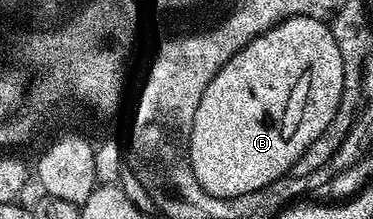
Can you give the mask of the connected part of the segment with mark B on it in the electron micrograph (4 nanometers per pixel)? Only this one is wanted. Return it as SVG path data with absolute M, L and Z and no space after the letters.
M311 16L285 17L251 42L247 42L247 46L243 46L243 50L239 50L233 55L221 67L219 74L215 74L215 78L211 78L211 82L207 82L207 90L203 90L203 98L199 98L199 110L195 110L195 122L191 126L191 134L187 139L189 166L193 169L197 185L203 190L207 190L207 194L230 200L236 196L251 194L255 190L268 188L269 184L275 182L279 177L290 175L295 162L299 162L301 155L316 145L317 139L323 134L323 130L327 130L327 126L331 126L331 118L335 118L342 98L343 54L339 54L339 46L333 37L332 27L324 19Z

